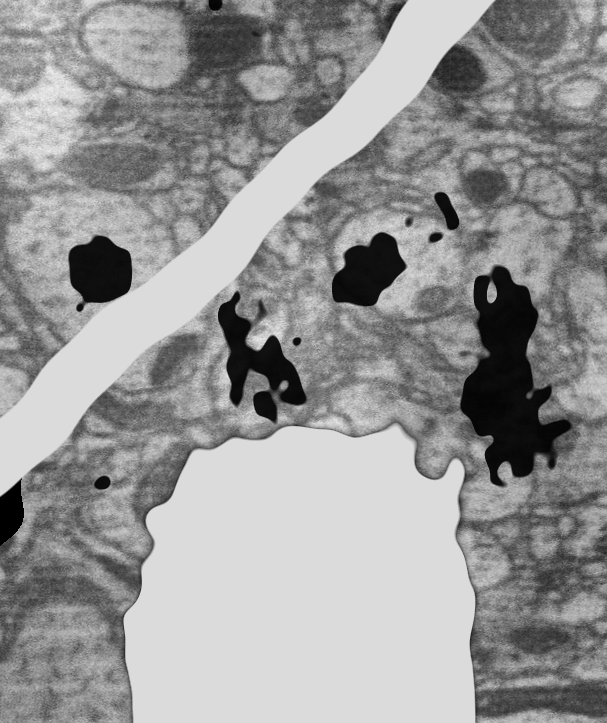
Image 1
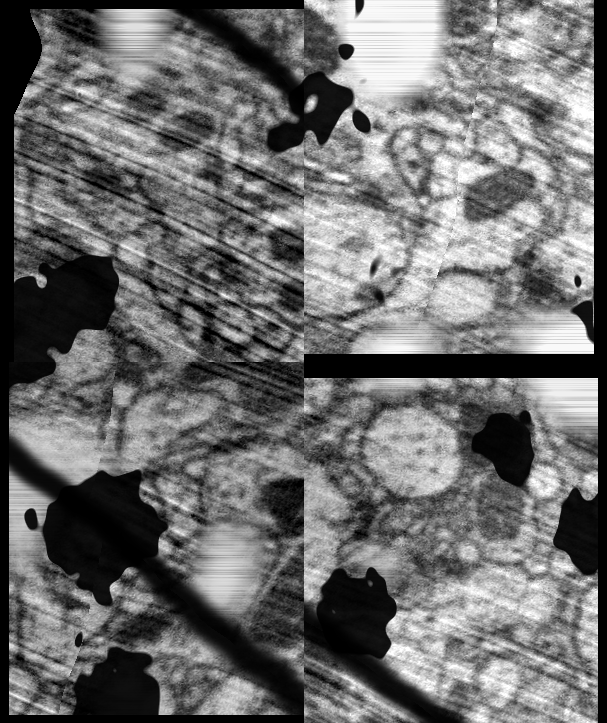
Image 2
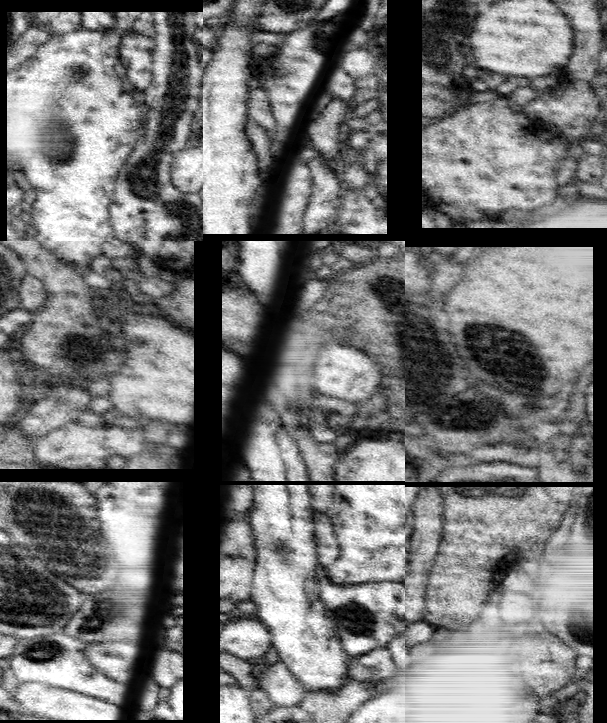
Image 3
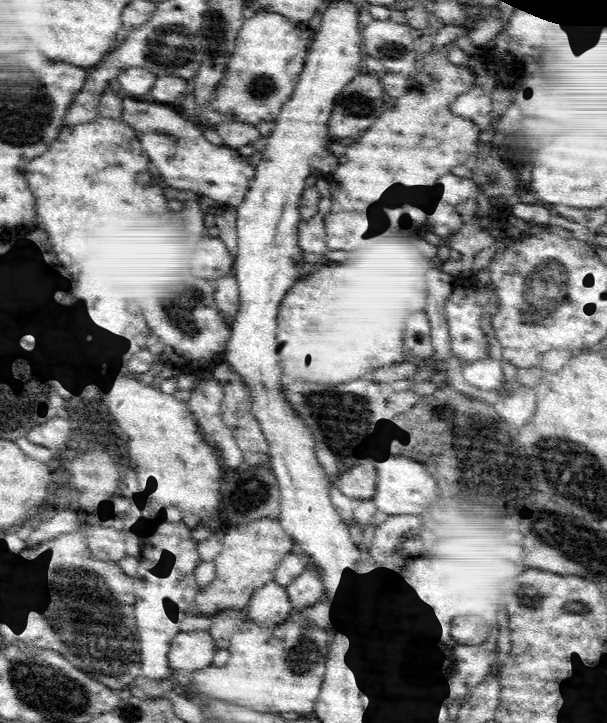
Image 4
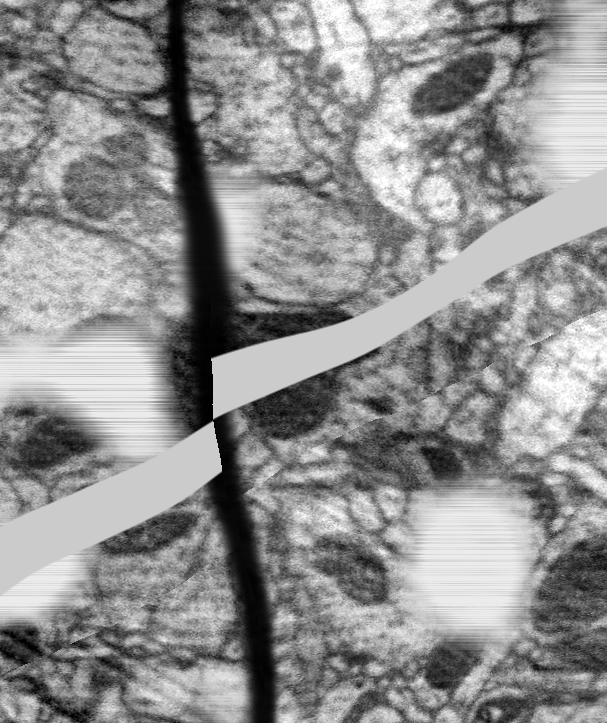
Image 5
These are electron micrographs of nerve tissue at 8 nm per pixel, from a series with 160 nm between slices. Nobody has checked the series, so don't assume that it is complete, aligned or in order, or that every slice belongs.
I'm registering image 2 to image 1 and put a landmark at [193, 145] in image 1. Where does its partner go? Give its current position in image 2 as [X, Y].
[460, 551]

